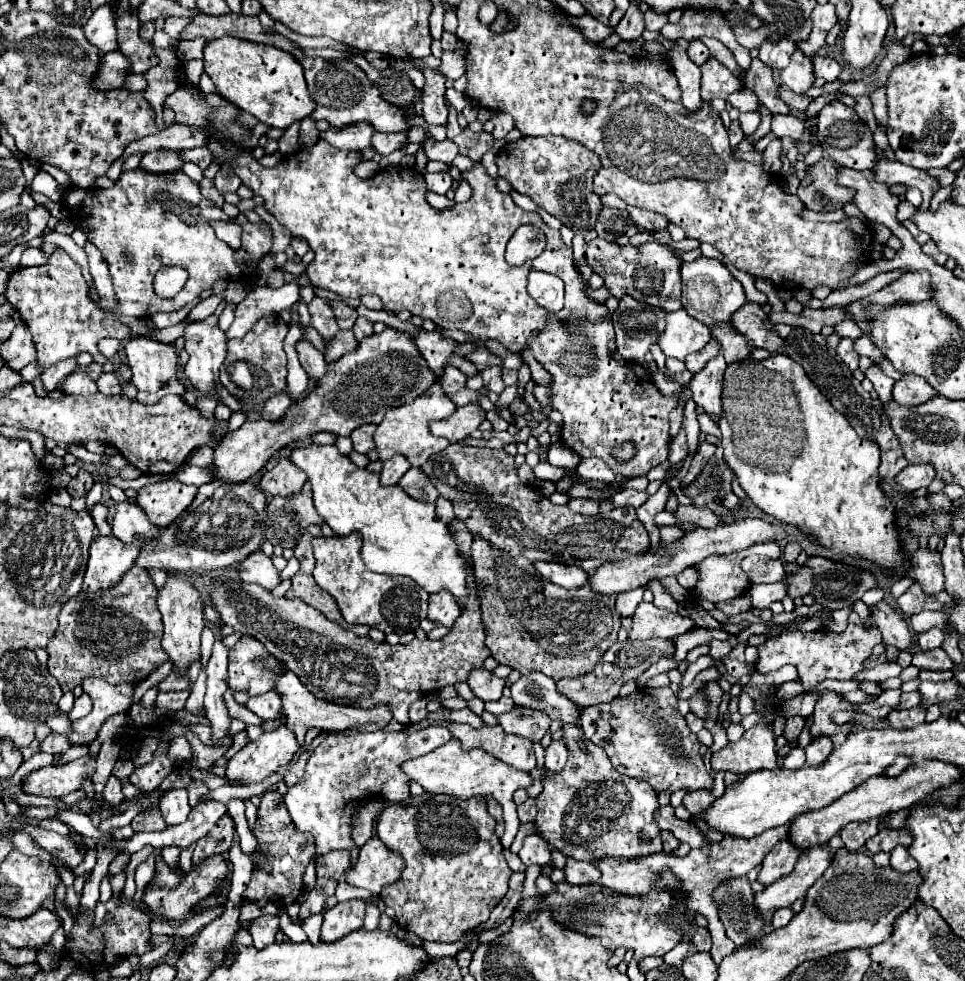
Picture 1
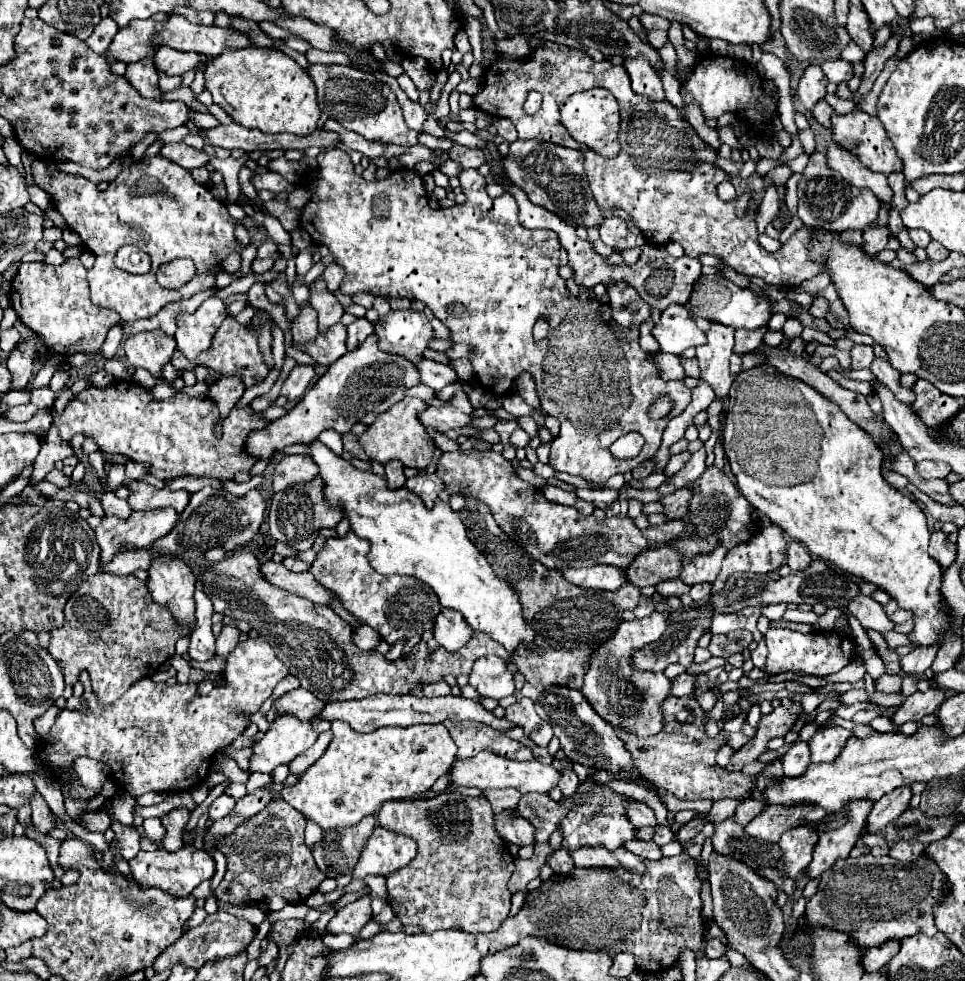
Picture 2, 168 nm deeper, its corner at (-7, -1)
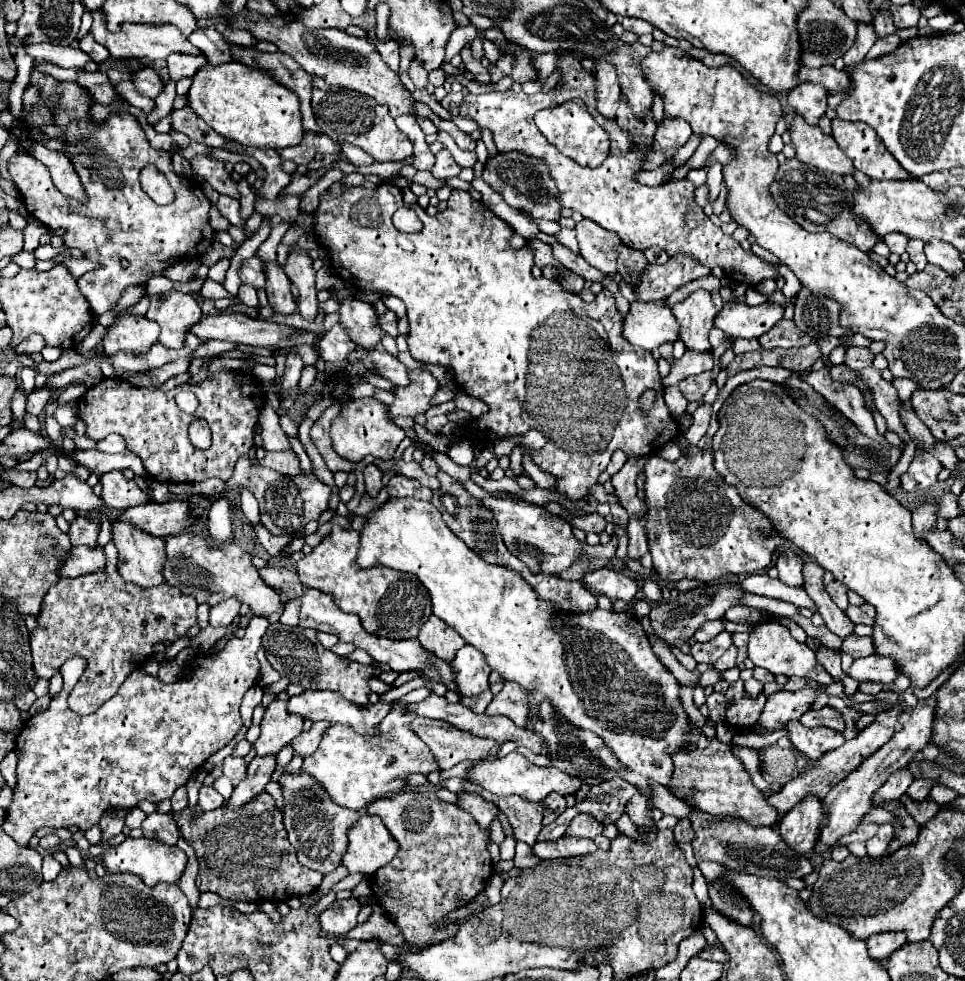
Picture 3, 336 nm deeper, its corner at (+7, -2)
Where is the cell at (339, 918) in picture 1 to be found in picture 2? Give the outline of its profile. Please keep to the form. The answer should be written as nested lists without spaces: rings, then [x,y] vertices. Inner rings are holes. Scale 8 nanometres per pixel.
[[[362,896],[360,900],[346,904],[336,912],[336,916],[328,922],[326,930],[330,934],[360,934],[360,930],[366,926],[366,922],[372,920],[370,910],[370,896]]]

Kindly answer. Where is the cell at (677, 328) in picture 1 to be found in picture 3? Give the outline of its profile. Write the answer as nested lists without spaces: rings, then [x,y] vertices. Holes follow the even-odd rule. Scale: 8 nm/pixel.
[[[632,301],[624,315],[622,337],[642,349],[658,349],[666,341],[678,339],[678,321],[672,317],[670,307],[662,303]]]

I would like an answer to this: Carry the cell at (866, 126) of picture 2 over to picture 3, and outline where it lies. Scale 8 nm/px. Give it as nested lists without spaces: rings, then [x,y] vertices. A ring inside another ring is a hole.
[[[844,119],[832,121],[832,137],[852,159],[854,167],[872,179],[906,179],[908,173],[892,161],[892,153],[880,145],[880,137],[870,125]]]

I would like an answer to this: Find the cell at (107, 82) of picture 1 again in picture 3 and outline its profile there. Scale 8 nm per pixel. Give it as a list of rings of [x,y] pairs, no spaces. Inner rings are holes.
[[[150,67],[146,69],[140,69],[138,73],[134,73],[134,85],[138,89],[138,93],[150,97],[150,99],[156,99],[164,87],[164,81],[158,77],[158,73]]]

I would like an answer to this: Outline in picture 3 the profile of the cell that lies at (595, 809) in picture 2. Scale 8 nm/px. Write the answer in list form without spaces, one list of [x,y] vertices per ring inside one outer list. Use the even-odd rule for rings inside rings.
[[[578,815],[578,817],[574,817],[570,827],[566,829],[566,835],[586,837],[586,839],[594,839],[600,833],[602,833],[602,823],[598,823],[592,815]]]

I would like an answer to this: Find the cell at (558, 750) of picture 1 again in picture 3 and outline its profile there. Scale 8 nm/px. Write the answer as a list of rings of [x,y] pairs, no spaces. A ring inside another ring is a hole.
[[[550,793],[550,795],[546,797],[546,805],[560,815],[560,813],[566,809],[566,799],[564,799],[562,795],[558,795],[558,793]]]

